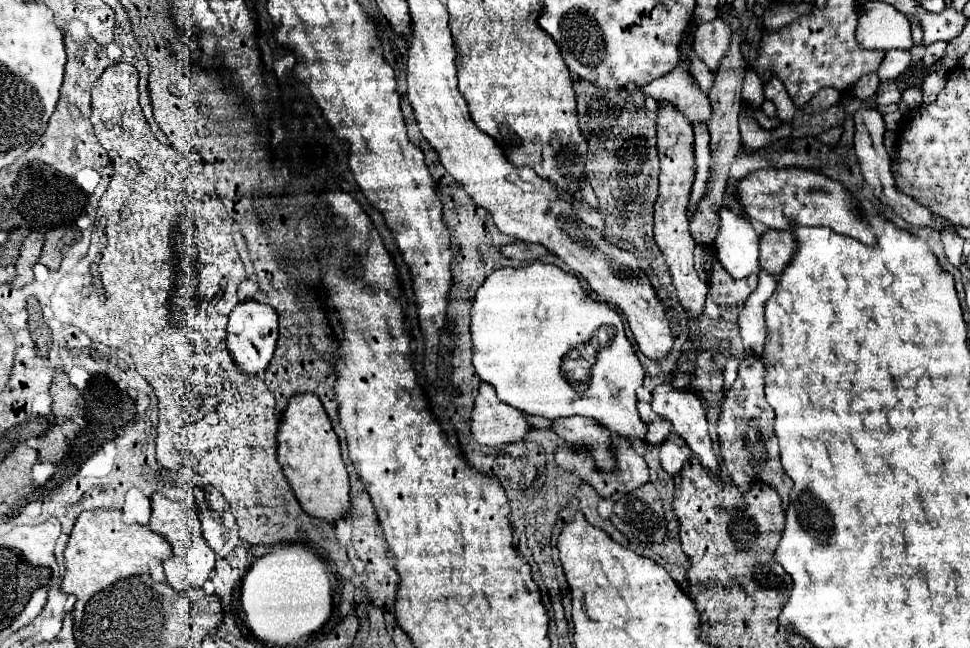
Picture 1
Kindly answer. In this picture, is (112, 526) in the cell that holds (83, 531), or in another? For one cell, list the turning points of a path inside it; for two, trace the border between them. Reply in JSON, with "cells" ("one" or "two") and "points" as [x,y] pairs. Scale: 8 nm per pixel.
{"cells":"one","points":[[98,531]]}

